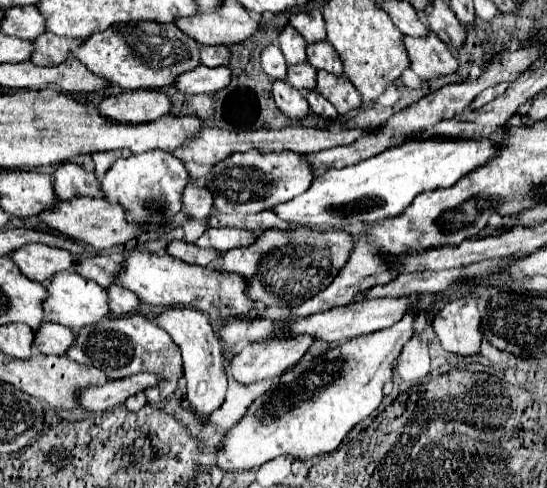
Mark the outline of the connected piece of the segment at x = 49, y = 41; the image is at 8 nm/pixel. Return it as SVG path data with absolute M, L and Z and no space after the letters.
M42 33L32 45L34 45L34 53L32 53L32 63L34 65L60 65L64 63L72 51L84 41L74 41L74 39L66 39L66 37L58 37L54 33Z

